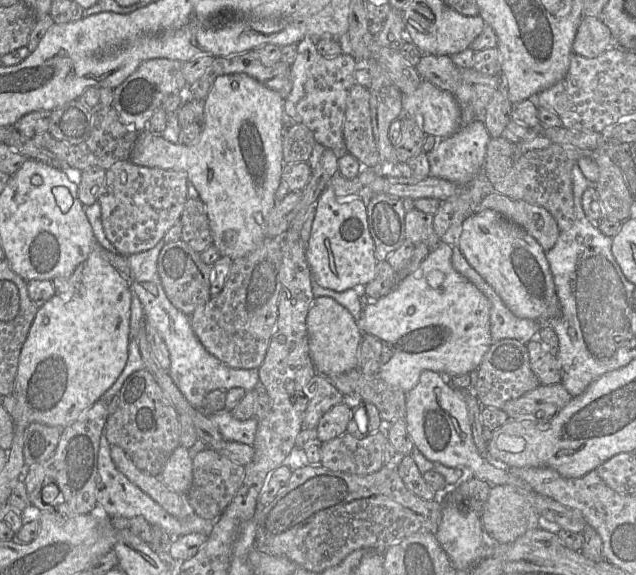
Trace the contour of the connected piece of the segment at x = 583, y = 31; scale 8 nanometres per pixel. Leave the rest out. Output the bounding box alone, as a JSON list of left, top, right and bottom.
[573,17,613,58]

